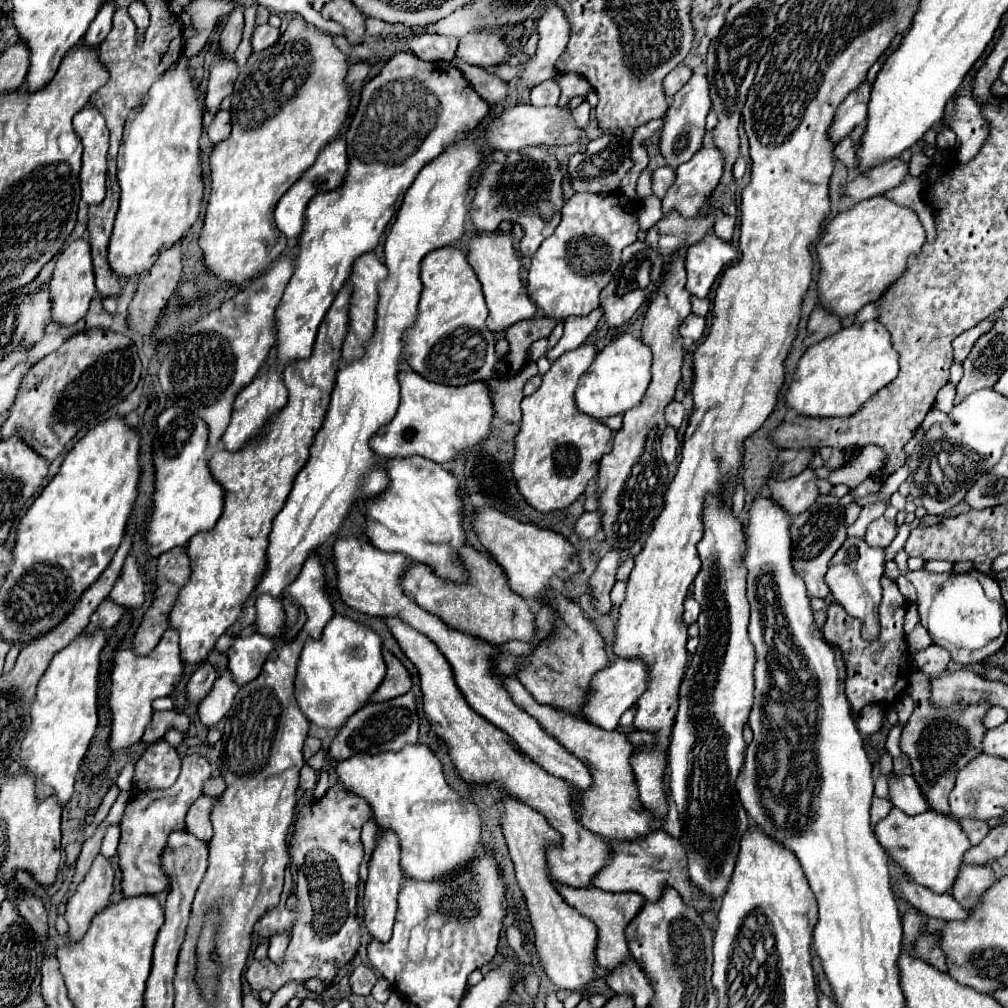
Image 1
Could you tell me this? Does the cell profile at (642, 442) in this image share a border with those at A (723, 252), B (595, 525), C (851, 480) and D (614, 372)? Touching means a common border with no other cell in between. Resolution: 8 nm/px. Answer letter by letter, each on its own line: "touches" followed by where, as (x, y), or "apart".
A: touches (685, 273)
B: touches (601, 520)
C: apart
D: touches (649, 370)

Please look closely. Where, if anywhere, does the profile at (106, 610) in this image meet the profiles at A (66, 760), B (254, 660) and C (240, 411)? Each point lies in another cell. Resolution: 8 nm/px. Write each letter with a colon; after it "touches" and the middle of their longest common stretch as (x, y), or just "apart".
A: touches (97, 626)
B: apart
C: apart

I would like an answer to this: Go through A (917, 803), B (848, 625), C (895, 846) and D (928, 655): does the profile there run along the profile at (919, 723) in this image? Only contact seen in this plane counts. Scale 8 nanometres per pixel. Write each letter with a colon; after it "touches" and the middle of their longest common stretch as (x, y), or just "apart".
A: touches (921, 790)
B: touches (909, 681)
C: touches (939, 812)
D: touches (924, 673)

